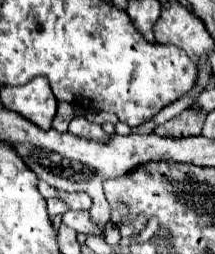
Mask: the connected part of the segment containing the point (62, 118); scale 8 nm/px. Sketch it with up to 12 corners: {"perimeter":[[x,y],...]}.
{"perimeter":[[58,103],[52,128],[66,132],[72,117],[72,105]]}

